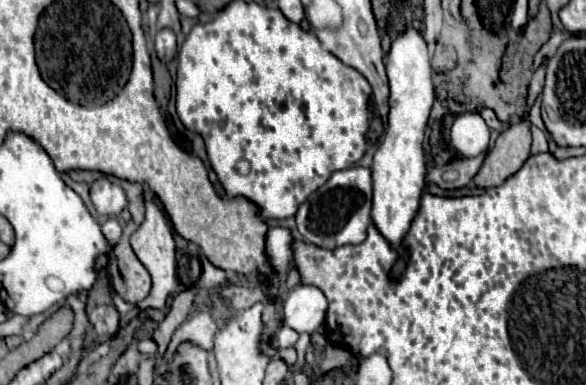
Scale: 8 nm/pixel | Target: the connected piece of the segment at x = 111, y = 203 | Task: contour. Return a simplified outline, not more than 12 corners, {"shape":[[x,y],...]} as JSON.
{"shape":[[109,178],[95,180],[89,196],[103,216],[127,206],[125,190]]}

